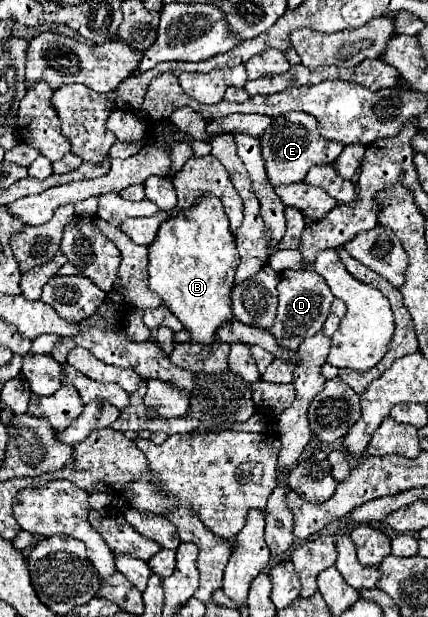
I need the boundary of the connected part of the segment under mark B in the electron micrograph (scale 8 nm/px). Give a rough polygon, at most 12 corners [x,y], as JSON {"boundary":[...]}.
{"boundary":[[222,202],[160,224],[150,288],[212,344],[240,264]]}

